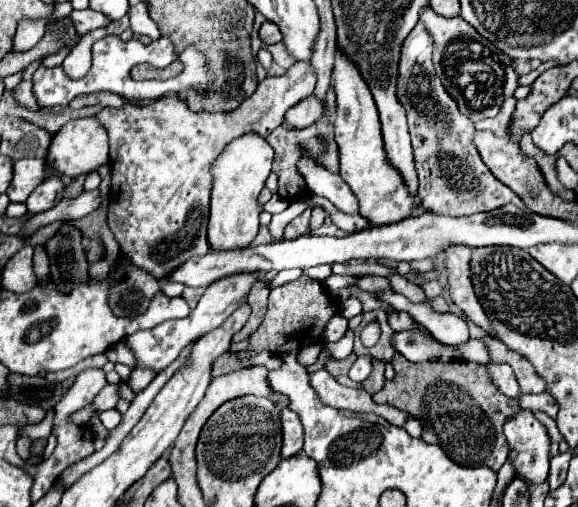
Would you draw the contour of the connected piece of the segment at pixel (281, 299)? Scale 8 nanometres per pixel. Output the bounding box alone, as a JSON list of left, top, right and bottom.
[237,275,329,357]

